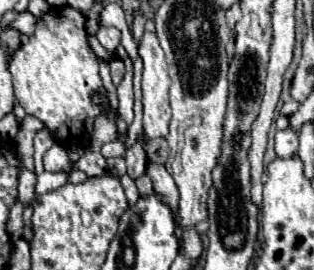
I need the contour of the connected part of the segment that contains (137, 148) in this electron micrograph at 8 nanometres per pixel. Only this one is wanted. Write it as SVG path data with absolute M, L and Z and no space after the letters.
M137 139L127 151L125 151L125 161L127 161L127 173L137 179L145 171L145 139Z

